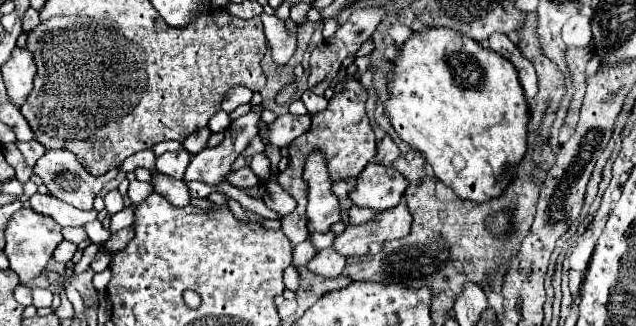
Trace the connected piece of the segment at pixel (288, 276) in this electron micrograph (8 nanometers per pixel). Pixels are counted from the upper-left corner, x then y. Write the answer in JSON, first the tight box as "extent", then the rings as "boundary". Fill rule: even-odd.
{"extent":[284,265,300,291],"boundary":[[[294,265],[286,267],[286,271],[284,271],[284,285],[290,291],[298,289],[298,285],[300,285],[300,273],[298,273],[298,269]]]}

